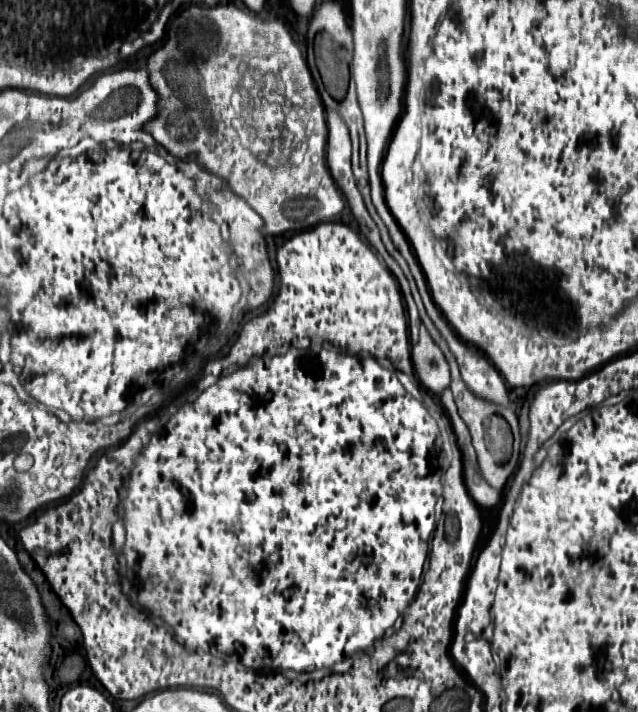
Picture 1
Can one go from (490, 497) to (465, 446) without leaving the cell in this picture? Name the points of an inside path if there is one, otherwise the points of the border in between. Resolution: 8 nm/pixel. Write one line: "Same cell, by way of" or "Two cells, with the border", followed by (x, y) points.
Same cell, by way of (489, 498)

